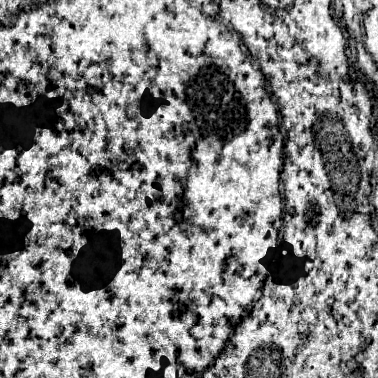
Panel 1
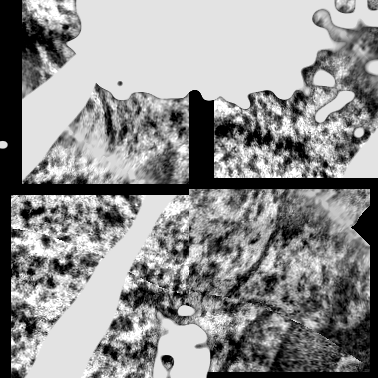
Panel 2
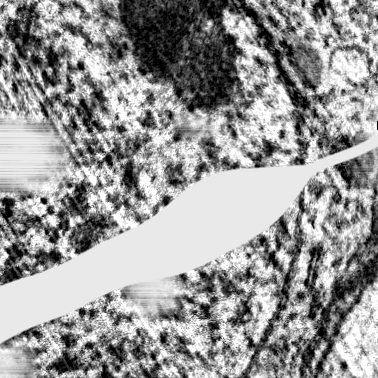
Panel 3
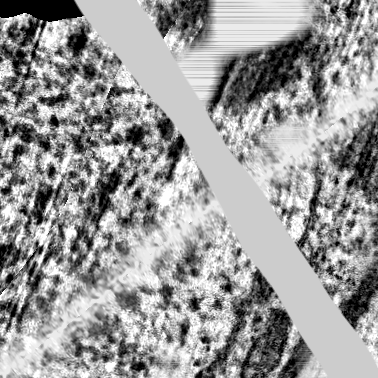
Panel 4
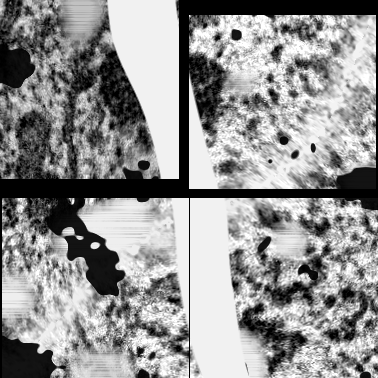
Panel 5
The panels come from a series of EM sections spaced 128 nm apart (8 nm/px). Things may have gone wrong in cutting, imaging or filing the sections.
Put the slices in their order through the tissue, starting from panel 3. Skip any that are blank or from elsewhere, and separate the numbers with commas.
3, 4, 2, 5, 1

